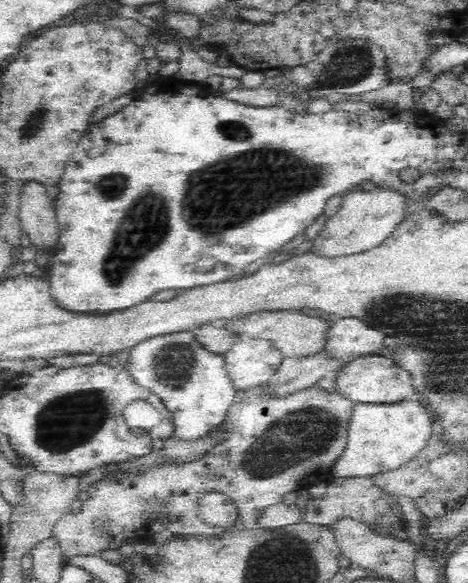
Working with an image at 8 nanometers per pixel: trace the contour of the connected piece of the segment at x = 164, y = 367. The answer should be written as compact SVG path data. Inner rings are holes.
M190 329L148 338L129 349L125 367L139 385L156 394L172 416L173 438L193 440L225 421L238 390L227 376L223 355L205 350Z

